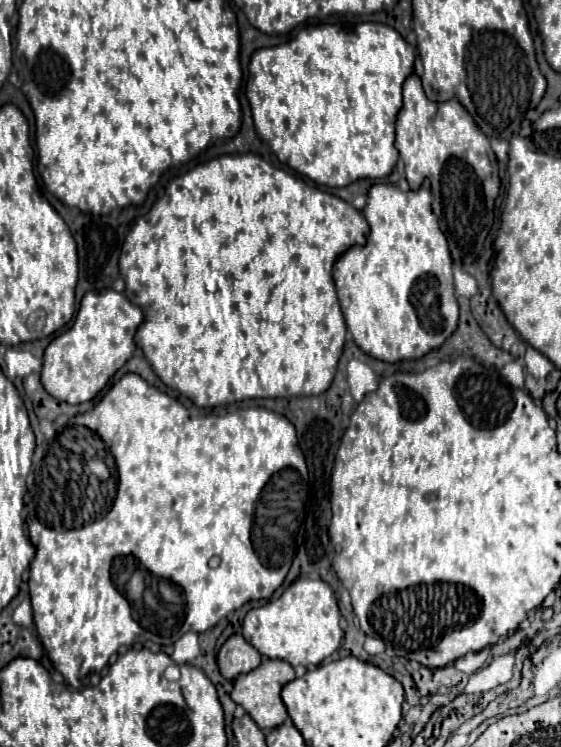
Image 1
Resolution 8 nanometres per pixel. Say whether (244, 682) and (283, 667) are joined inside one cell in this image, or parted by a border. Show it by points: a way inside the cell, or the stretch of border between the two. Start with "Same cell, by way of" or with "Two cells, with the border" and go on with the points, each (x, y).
Same cell, by way of (263, 672)

